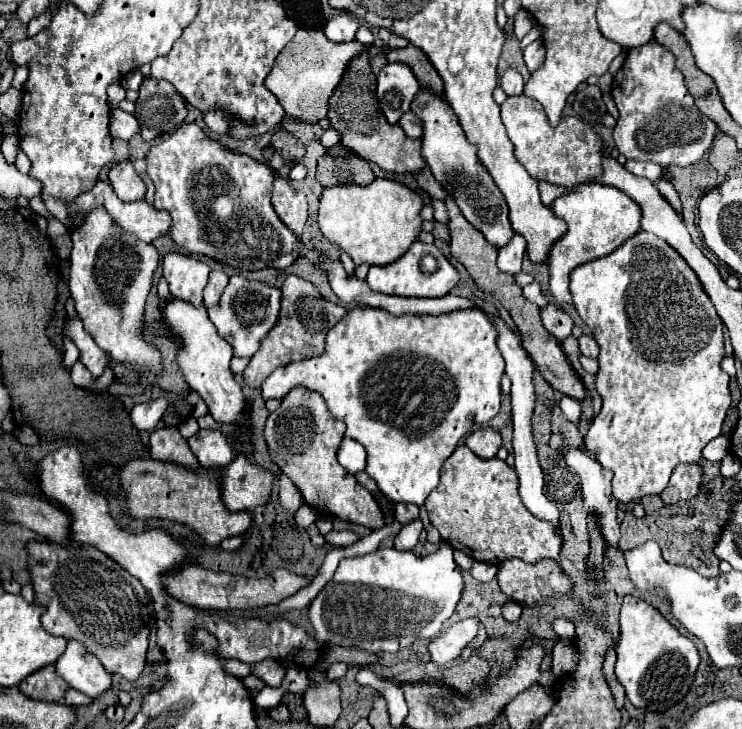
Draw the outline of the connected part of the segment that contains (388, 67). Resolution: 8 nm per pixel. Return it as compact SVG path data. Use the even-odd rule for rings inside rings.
M385 63L377 79L377 99L389 123L397 123L403 113L409 111L415 93L419 91L411 67L405 63Z

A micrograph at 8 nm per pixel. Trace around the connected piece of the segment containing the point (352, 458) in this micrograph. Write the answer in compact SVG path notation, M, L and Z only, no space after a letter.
M345 437L341 441L339 451L337 451L337 459L351 475L357 475L359 471L365 471L365 449L353 439Z

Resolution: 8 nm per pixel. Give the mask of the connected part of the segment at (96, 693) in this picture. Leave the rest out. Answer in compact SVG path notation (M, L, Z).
M69 641L63 657L55 663L59 675L69 683L69 687L85 693L91 699L103 697L113 683L113 675L109 675L103 665L99 665L97 657L85 653L83 645L77 641Z

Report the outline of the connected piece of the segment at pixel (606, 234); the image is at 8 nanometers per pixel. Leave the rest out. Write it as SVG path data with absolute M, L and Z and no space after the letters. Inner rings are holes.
M597 181L579 185L569 195L555 199L551 209L555 211L557 217L567 221L569 231L551 249L551 255L547 261L549 271L551 271L549 289L557 303L571 303L569 273L587 261L593 261L593 259L613 253L629 237L639 233L643 211L627 193L623 193L611 185L597 183Z

